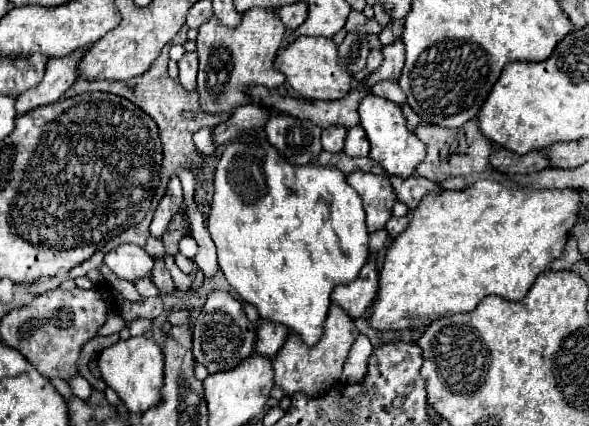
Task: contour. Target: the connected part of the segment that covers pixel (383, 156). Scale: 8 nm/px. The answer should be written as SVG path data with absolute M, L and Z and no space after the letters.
M370 93L362 99L358 113L360 113L360 125L364 127L370 141L370 159L374 159L386 171L388 177L400 177L400 179L414 177L418 163L422 163L422 159L426 157L426 145L412 131L408 131L400 107L388 99Z

